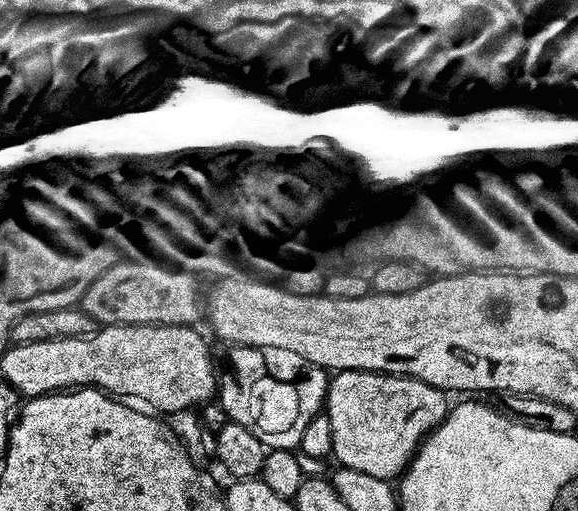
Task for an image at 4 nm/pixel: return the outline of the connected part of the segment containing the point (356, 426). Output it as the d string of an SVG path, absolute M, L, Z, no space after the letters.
M338 371L330 379L329 395L325 397L324 406L331 422L332 459L337 459L336 463L342 468L359 470L359 474L371 474L371 478L396 481L410 467L426 437L436 432L448 416L451 404L450 401L445 401L445 396L442 389L432 388L409 376L395 376L387 372Z

